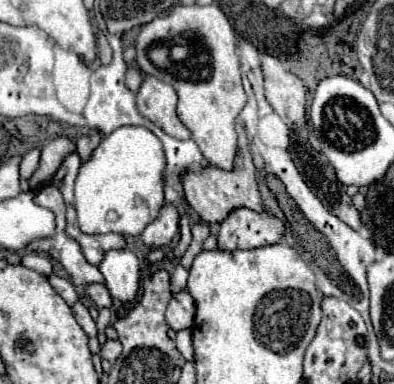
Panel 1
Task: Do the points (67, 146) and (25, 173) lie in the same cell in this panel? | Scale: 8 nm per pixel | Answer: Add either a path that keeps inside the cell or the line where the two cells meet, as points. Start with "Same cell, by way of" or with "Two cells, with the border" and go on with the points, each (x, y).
Two cells, with the border (28, 181), (32, 177), (32, 174), (34, 174), (34, 172), (38, 169), (41, 156), (41, 149)

